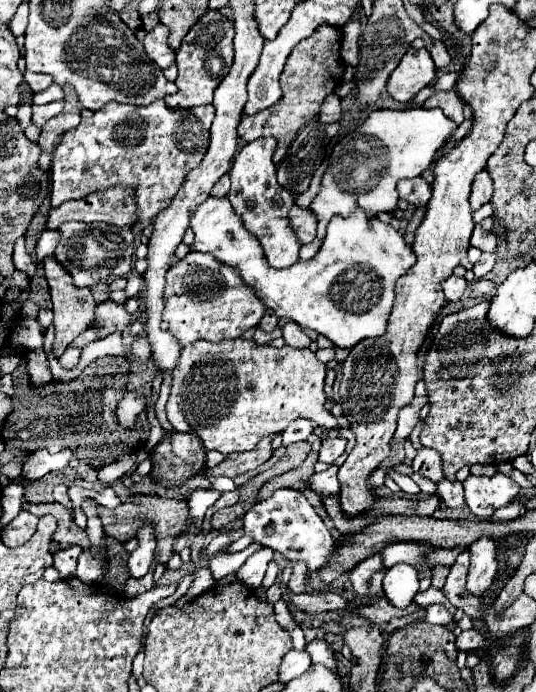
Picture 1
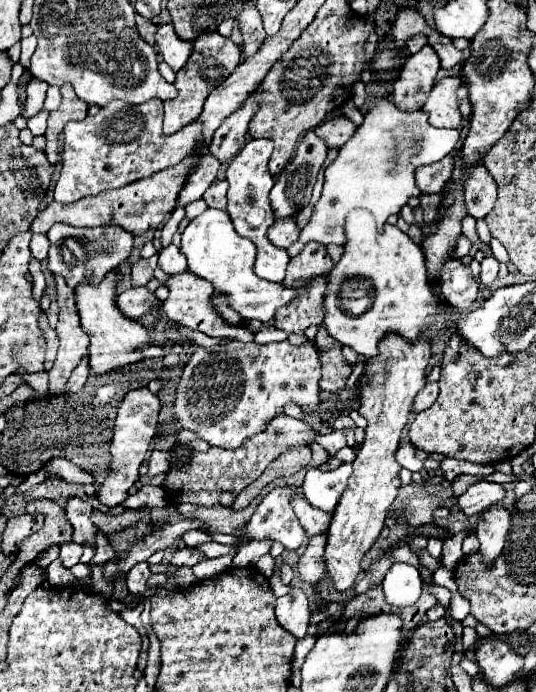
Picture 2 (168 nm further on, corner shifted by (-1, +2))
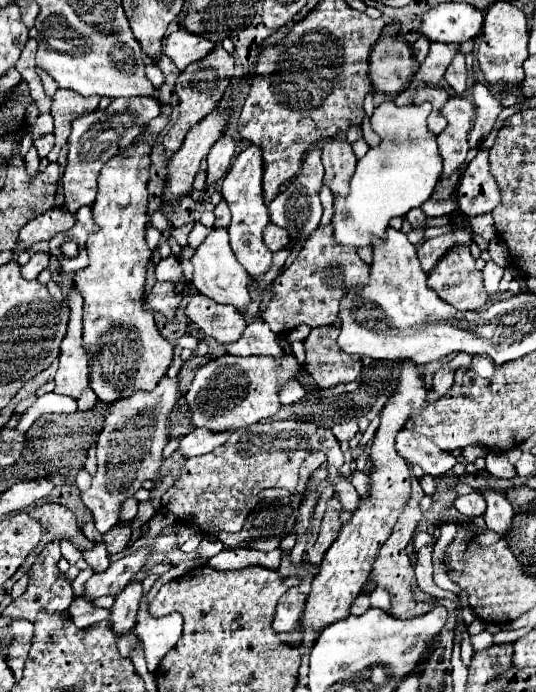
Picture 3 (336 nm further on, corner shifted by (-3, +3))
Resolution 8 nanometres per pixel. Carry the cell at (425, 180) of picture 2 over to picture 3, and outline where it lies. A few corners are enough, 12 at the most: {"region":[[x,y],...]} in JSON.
{"region":[[450,98],[442,108],[448,126],[438,134],[442,178],[452,176],[470,150],[474,104]]}

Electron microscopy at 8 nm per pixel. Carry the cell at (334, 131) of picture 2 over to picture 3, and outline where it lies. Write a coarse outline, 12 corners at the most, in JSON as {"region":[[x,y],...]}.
{"region":[[348,140],[320,142],[324,182],[346,196],[356,156]]}

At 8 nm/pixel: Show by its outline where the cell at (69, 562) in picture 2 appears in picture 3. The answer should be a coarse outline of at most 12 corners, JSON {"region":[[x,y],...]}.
{"region":[[62,540],[62,556],[72,566],[88,566],[72,542]]}

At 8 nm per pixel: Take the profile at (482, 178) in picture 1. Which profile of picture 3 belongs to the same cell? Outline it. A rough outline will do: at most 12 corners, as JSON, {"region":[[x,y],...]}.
{"region":[[488,150],[466,166],[456,194],[468,218],[500,204]]}

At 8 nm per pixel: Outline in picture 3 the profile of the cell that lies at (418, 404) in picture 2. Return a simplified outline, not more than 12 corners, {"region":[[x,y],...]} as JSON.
{"region":[[442,366],[432,390],[444,396],[454,382],[454,370]]}

